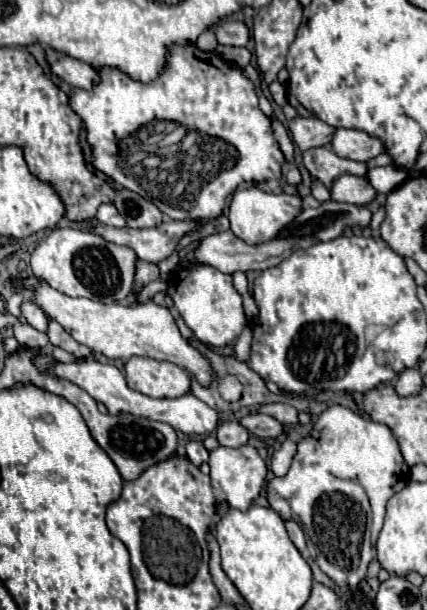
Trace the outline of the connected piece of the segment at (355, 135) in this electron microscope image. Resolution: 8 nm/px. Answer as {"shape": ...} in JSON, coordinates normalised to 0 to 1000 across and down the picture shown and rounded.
{"shape":[[[796,210],[778,220],[773,239],[782,252],[792,252],[796,259],[838,262],[838,266],[862,266],[899,249],[899,236],[885,226],[852,220],[848,213]]]}

